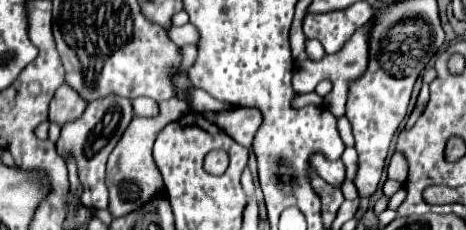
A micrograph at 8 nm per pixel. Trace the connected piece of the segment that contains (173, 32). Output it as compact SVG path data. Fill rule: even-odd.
M186 24L186 26L172 26L168 30L168 36L174 44L178 46L184 46L184 44L198 44L200 40L200 34L198 34L198 28L194 24Z

